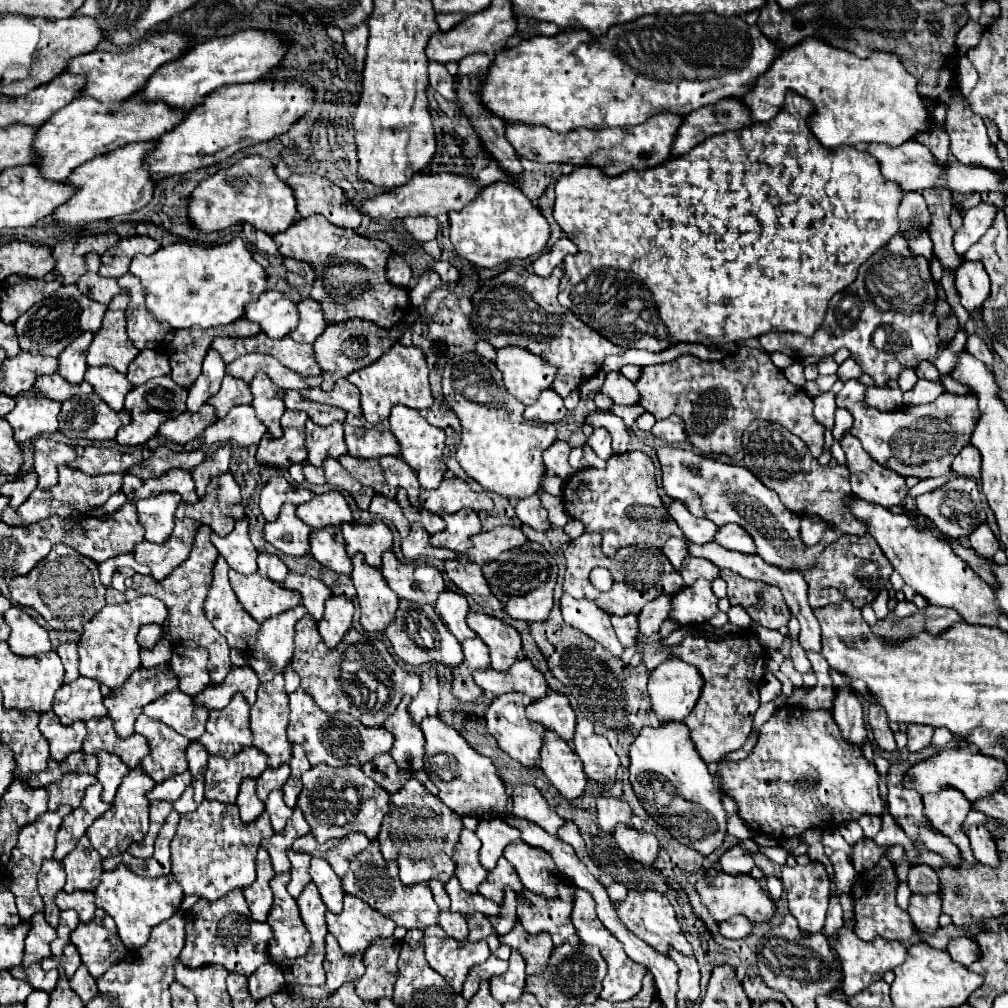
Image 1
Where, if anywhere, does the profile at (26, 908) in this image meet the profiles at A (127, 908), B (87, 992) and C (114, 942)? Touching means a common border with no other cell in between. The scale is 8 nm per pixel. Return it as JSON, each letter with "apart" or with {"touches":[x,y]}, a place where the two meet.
{"A":"apart","B":"apart","C":"apart"}

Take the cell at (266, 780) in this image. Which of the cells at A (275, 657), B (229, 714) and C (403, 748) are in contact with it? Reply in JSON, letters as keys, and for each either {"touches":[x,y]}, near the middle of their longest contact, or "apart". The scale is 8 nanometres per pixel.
{"A":"apart","B":"apart","C":"apart"}

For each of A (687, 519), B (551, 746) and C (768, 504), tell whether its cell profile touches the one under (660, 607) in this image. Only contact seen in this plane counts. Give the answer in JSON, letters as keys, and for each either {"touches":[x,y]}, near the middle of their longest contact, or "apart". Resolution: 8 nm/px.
{"A":"apart","B":"apart","C":"apart"}

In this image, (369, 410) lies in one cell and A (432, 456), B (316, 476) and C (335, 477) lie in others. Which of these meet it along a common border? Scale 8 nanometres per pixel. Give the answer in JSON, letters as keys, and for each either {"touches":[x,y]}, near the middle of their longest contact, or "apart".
{"A":{"touches":[401,404]},"B":"apart","C":"apart"}

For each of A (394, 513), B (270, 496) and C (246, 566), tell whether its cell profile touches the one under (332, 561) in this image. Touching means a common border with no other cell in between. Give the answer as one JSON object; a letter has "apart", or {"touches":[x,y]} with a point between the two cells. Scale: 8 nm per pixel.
{"A":"apart","B":"apart","C":"apart"}

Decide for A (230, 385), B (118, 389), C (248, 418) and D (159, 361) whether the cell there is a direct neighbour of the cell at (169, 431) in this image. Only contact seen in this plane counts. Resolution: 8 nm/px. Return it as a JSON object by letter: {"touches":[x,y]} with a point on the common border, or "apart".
{"A":{"touches":[213,408]},"B":"apart","C":{"touches":[207,427]},"D":"apart"}

